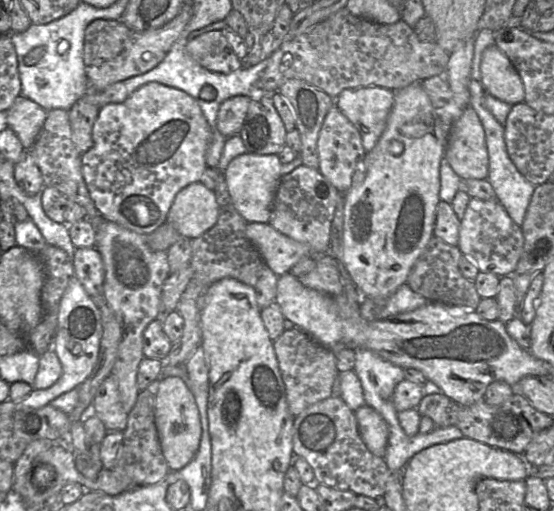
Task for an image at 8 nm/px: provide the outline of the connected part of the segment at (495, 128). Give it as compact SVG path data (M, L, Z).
M471 79L469 82L470 106L475 110L485 132L485 141L489 157L488 180L496 193L497 200L503 205L512 220L521 227L529 206L535 185L530 183L516 168L510 159L505 139L504 126L501 125L484 105L485 89L481 82Z

